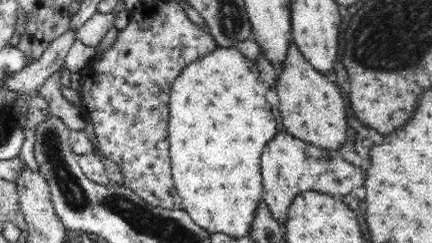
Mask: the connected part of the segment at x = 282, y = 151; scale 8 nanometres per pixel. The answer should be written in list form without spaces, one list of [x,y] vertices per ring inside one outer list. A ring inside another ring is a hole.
[[[280,129],[273,139],[265,143],[265,147],[262,149],[260,168],[263,188],[262,199],[268,204],[272,215],[276,219],[279,219],[283,227],[284,220],[286,219],[286,209],[289,207],[293,197],[298,195],[299,192],[312,189],[313,191],[324,192],[327,195],[338,198],[349,198],[353,189],[361,187],[361,179],[363,179],[361,171],[359,171],[361,168],[357,168],[353,164],[343,160],[339,152],[329,151],[329,149],[320,147],[317,144],[307,143]]]

